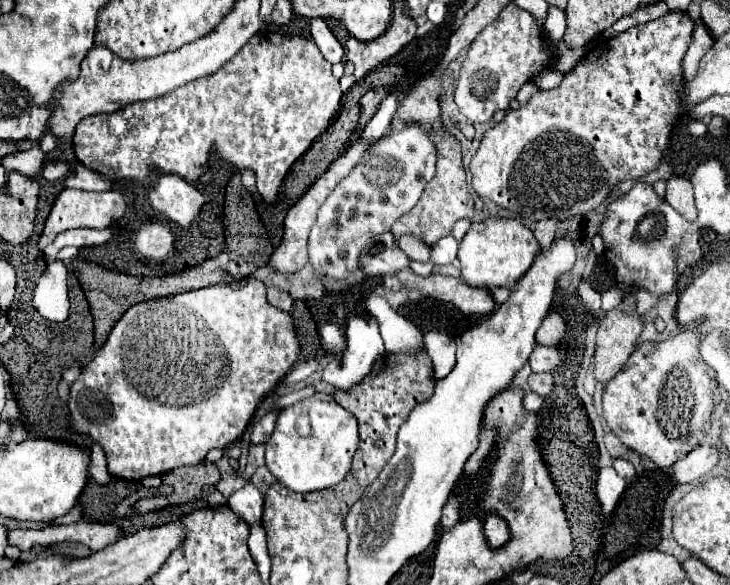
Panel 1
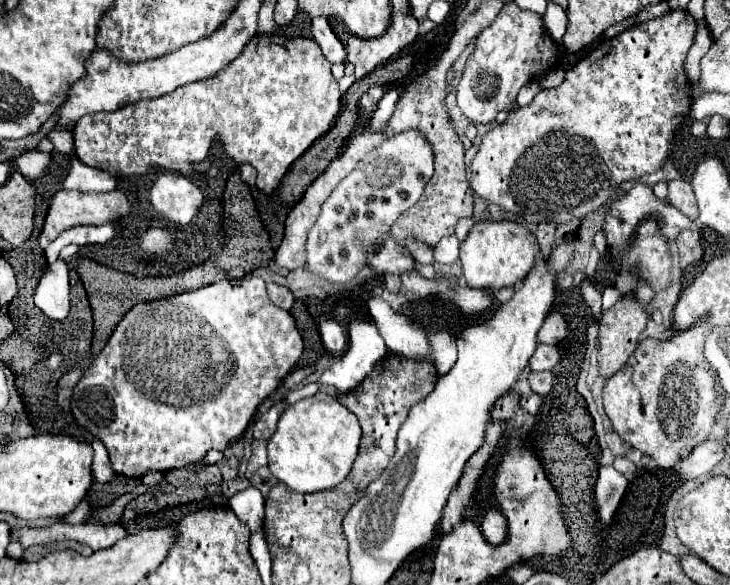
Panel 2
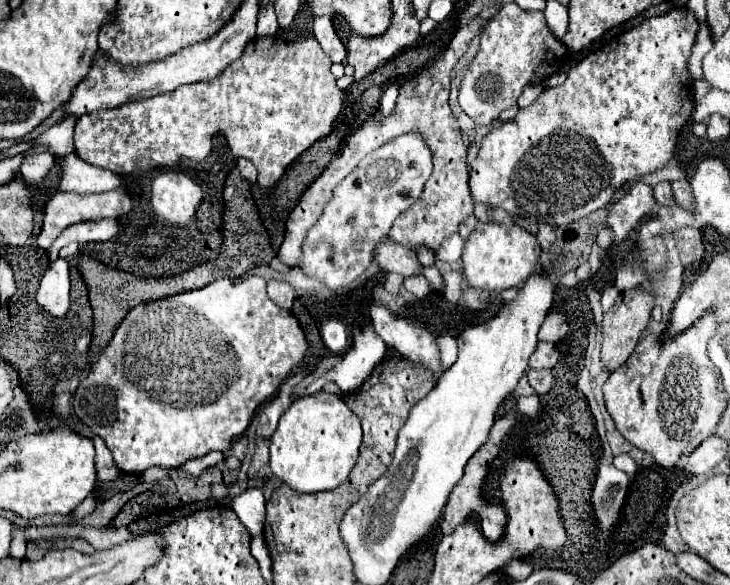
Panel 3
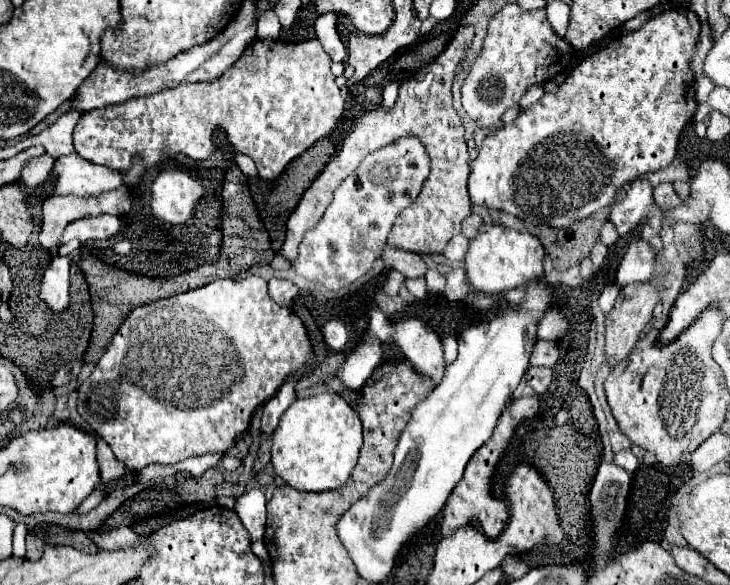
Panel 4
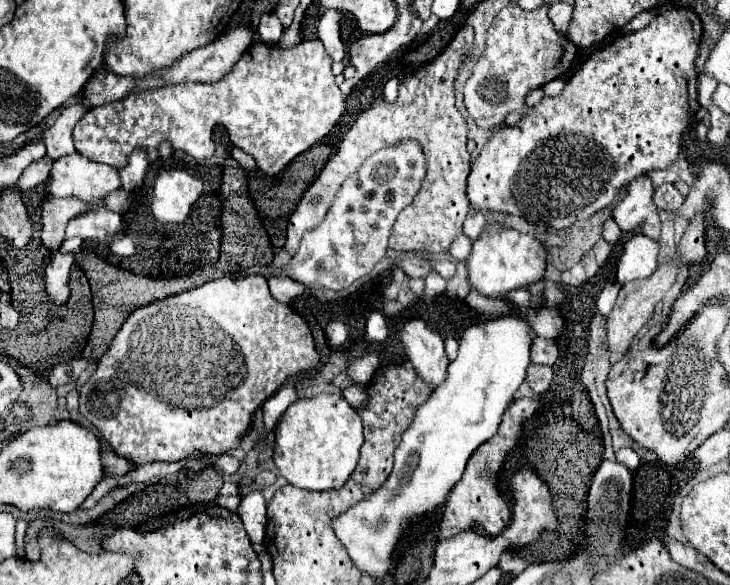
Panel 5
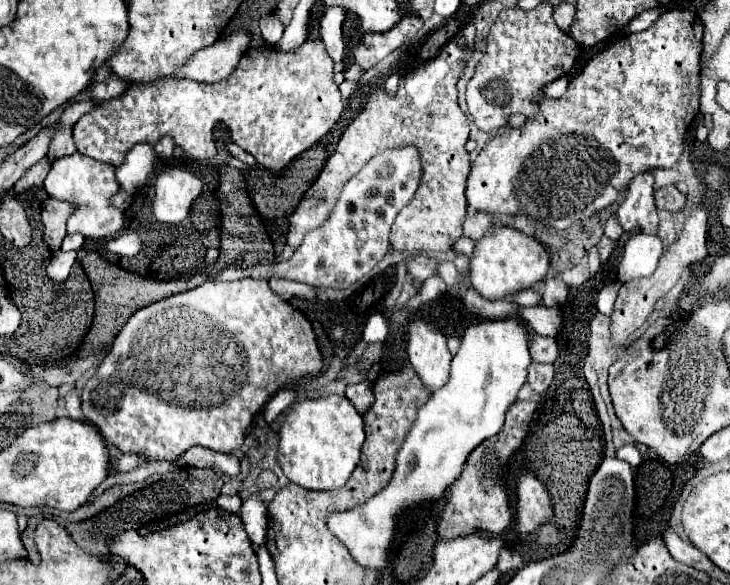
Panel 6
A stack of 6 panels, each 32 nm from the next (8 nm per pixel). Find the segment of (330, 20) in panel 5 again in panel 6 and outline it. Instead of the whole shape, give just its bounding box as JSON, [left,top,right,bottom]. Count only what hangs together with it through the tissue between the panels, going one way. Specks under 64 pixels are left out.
[320,6,346,62]

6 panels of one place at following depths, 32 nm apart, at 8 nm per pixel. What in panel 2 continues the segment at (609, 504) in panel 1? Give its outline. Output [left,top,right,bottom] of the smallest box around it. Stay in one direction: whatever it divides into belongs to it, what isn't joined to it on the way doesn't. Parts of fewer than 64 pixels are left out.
[594,466,628,526]

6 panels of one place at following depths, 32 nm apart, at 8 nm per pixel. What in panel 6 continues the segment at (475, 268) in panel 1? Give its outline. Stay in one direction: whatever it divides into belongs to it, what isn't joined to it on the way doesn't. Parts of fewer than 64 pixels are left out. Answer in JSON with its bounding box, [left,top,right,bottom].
[470,228,550,300]

